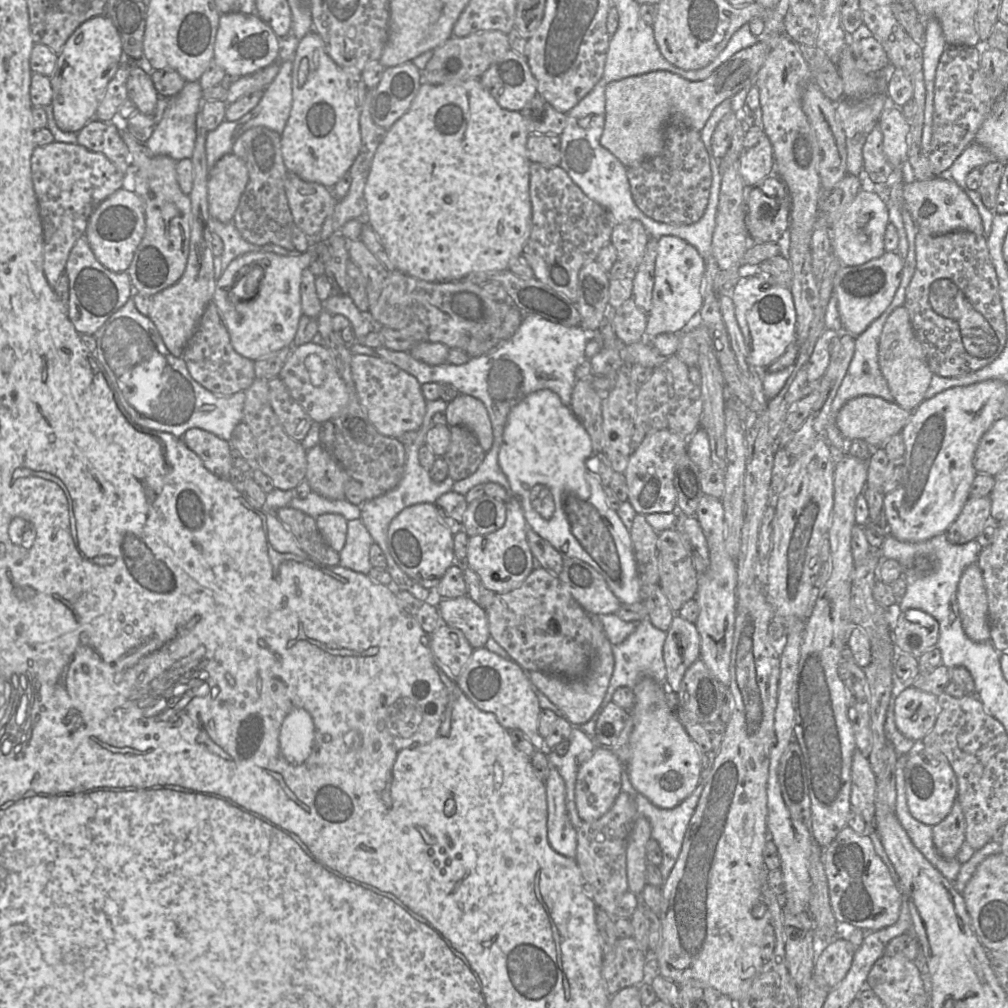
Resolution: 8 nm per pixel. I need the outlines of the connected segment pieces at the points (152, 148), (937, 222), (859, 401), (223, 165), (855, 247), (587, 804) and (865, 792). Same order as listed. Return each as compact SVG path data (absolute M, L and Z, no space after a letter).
M199 81L186 82L176 96L162 99L163 111L160 122L145 143L151 155L166 155L175 161L191 159L196 141L196 117L204 101L202 91Z
M947 176L905 183L903 199L904 206L909 211L917 228L925 234L943 235L964 230L983 235L983 224L977 208L963 189Z
M862 395L846 402L836 415L835 423L847 441L861 439L874 448L882 447L894 434L900 433L908 423L912 412L895 402L886 401L877 396Z
M233 152L222 156L209 170L208 212L222 223L233 221L240 198L249 180L248 169Z
M860 189L853 202L838 221L830 227L833 254L843 266L858 266L879 258L884 252L884 234L889 223L888 208L883 195Z
M596 746L591 757L579 767L575 784L575 804L583 822L597 820L610 810L621 792L623 767L612 749L602 746Z
M856 749L851 766L851 806L869 825L874 825L876 815L876 776L870 762Z

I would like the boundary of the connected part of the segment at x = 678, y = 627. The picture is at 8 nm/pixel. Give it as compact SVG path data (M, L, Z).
M677 613L667 630L663 658L667 671L665 685L677 693L686 670L700 658L700 635L695 624Z

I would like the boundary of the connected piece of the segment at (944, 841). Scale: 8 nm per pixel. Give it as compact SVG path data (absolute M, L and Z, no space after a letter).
M958 800L950 813L932 827L932 834L933 843L943 857L957 858L962 844L966 841L966 820Z

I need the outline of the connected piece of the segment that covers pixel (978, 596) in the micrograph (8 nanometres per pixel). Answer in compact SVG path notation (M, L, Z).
M978 562L970 564L963 571L956 597L967 637L977 643L990 641L988 598Z

